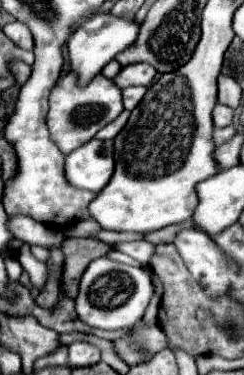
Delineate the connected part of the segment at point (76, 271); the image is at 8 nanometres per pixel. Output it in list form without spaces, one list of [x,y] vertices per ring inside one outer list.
[[[66,239],[62,243],[62,251],[66,255],[64,263],[64,277],[62,277],[62,297],[76,297],[78,295],[78,281],[86,271],[90,261],[114,251],[114,245],[102,243],[98,239]]]

